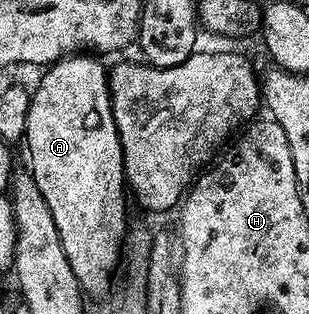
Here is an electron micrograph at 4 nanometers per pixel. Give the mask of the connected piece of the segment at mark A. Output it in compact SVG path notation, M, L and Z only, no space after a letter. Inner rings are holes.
M66 54L45 69L38 89L33 89L30 109L27 112L27 126L24 145L30 151L28 171L34 177L48 210L52 210L52 222L60 234L68 266L76 274L78 285L83 290L106 292L114 267L119 267L124 256L124 241L127 239L126 224L127 180L121 140L117 134L110 105L110 81L108 68L94 54Z

